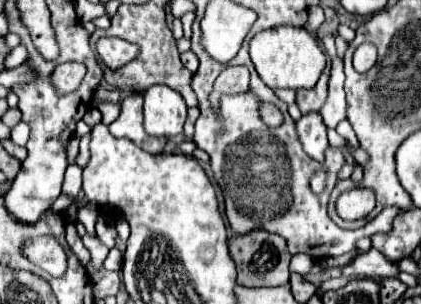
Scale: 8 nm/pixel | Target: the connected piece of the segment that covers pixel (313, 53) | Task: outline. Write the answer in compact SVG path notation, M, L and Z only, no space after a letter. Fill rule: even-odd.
M276 26L266 32L256 34L250 40L250 56L262 82L270 86L272 90L278 90L278 88L290 88L290 90L306 88L308 90L318 82L326 66L326 56L320 50L318 42L304 28L296 28L296 26L290 26L290 28Z

